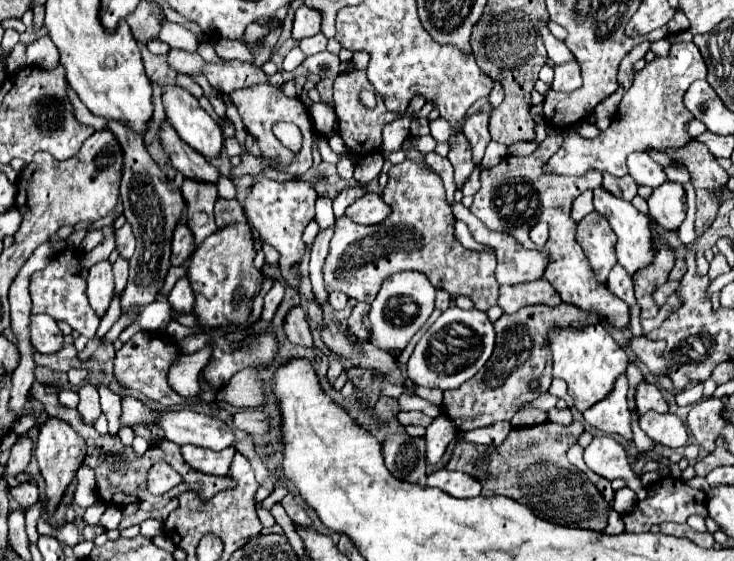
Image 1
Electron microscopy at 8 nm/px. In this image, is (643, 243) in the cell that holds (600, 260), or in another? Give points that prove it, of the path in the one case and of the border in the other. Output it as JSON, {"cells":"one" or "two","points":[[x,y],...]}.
{"cells":"two","points":[[595,211],[607,218],[611,228],[613,228],[617,235],[616,255],[618,263]]}

